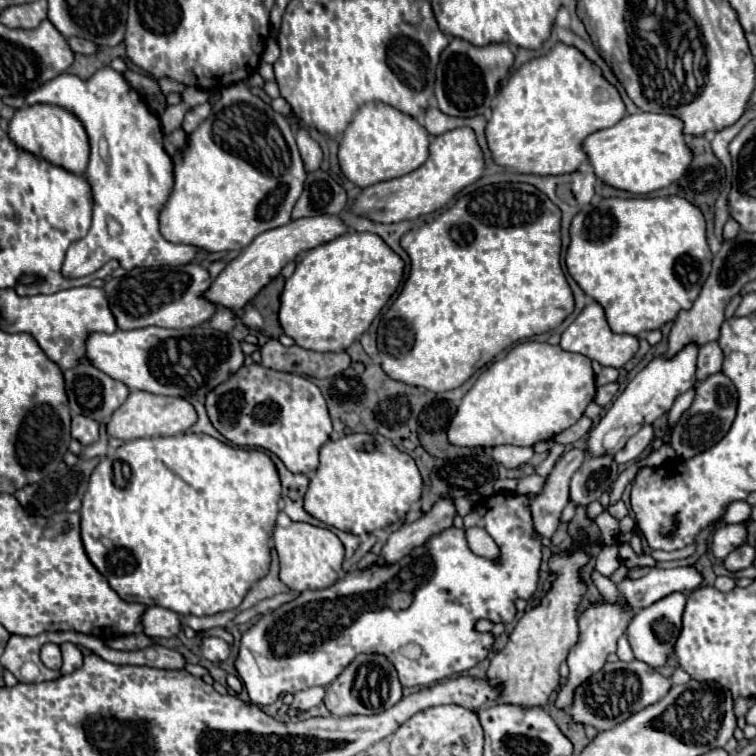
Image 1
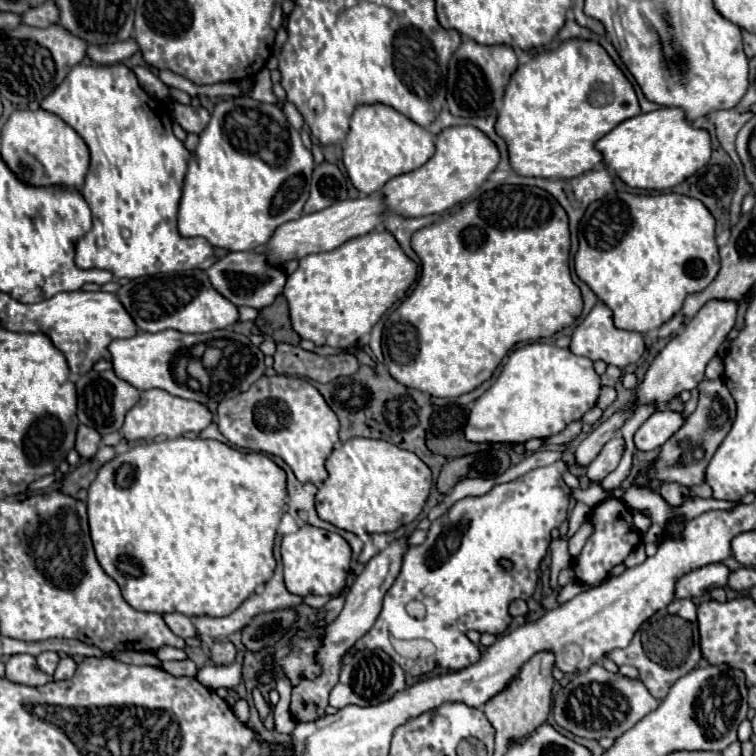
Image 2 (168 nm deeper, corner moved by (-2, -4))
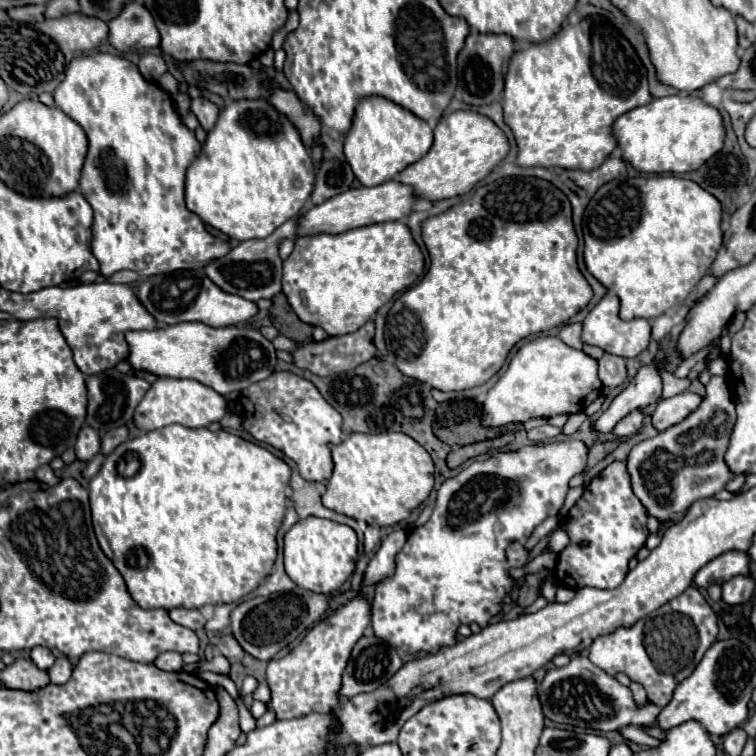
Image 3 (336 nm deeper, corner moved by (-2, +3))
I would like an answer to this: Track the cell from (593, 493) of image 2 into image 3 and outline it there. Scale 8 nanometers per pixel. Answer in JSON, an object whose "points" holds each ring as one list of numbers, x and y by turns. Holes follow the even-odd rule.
{"points":[[711,377,705,397,687,419,659,435,637,443,627,457,633,493,659,521,679,521,697,499,713,497,733,477,723,461,735,425,735,403,725,377]]}

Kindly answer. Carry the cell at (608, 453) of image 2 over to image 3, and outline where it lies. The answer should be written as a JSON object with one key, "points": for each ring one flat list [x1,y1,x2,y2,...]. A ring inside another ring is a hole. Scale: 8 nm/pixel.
{"points":[[633,411,633,413,629,413,627,417,623,417,615,425,613,435,621,437,621,439,627,439,627,437,631,437,633,433,637,433,641,429,641,423,643,423,643,413,641,411]]}

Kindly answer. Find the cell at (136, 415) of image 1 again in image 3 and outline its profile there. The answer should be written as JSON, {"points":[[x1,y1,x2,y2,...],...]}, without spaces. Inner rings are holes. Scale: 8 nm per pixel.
{"points":[[157,379,151,389,145,393,143,401,133,413,133,425,141,431,161,429,165,425,179,423,183,427,207,427,213,421,219,421,225,415,225,397,215,393,211,387,205,387,197,381,183,379]]}

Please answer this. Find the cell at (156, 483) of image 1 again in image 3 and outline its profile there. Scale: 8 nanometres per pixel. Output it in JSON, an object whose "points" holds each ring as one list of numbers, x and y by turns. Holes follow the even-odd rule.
{"points":[[167,425,157,431,149,431,141,437,135,437,127,443,121,443,113,453,109,453,99,469,99,473,89,481,89,497,91,497,91,517,93,517,93,529,97,535,97,541,103,549,103,553,111,559,111,563,117,567,117,571,123,575,125,585,133,601,143,609,199,609,205,603,221,605,221,603,235,603,241,597,249,595,257,589,257,585,271,573,273,563,277,559,277,529,285,515,285,487,291,477,291,467,263,449,257,443,245,441,237,435,231,435,227,431,209,431,205,427,201,429,189,429,183,425]]}

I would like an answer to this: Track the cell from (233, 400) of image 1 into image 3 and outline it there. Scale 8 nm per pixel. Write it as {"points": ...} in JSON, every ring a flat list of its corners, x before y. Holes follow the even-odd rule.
{"points":[[275,371,271,377,253,383,239,395,243,407,243,429,257,441,273,445,297,463,297,469,307,481,327,481,333,471,331,445,341,443,341,415,331,407,317,387,291,373]]}

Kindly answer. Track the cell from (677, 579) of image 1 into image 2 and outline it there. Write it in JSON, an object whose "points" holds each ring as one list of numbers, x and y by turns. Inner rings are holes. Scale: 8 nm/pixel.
{"points":[[707,564,703,568,697,568,679,578,675,594,677,598,699,598,707,590,725,588,729,572,731,570,725,564]]}

